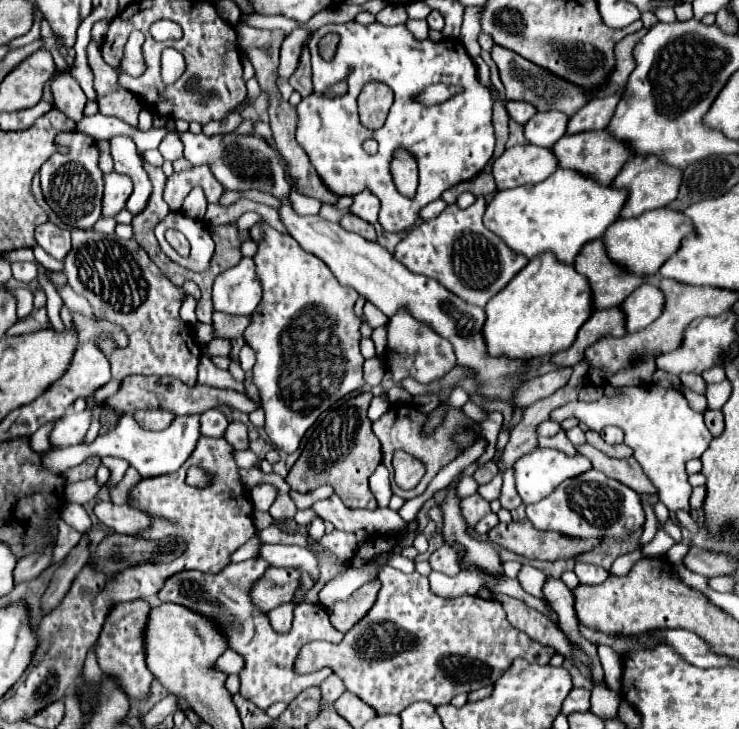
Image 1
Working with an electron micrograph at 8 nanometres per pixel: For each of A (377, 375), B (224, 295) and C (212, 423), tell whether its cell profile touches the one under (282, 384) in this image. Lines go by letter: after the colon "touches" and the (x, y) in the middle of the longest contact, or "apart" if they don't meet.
A: touches (363, 375)
B: touches (260, 285)
C: apart

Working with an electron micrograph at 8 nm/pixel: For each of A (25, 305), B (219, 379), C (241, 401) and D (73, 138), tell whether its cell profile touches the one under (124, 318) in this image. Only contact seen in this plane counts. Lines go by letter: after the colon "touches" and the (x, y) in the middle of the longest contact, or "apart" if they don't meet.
A: apart
B: touches (197, 367)
C: touches (160, 376)
D: touches (81, 228)

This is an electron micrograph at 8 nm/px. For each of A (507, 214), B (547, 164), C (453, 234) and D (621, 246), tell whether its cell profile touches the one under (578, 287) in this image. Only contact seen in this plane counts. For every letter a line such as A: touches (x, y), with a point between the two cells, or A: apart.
A: touches (553, 255)
B: apart
C: touches (507, 284)
D: apart

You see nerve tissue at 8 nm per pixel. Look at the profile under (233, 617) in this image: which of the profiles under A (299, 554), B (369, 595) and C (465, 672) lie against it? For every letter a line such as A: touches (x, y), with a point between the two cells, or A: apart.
A: touches (264, 560)
B: touches (332, 623)
C: touches (321, 668)

